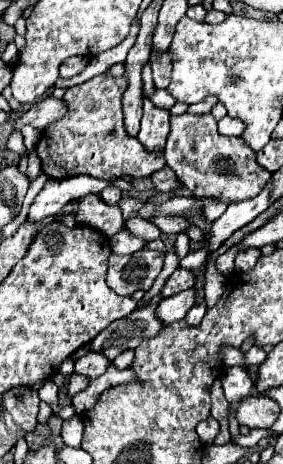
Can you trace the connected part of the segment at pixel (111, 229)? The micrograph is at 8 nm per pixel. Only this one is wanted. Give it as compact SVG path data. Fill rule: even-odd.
M94 194L78 200L76 222L88 224L90 228L96 228L98 232L104 232L104 236L108 236L108 238L112 238L124 226L124 218L122 218L120 208L104 204L100 200L100 196L94 196Z

